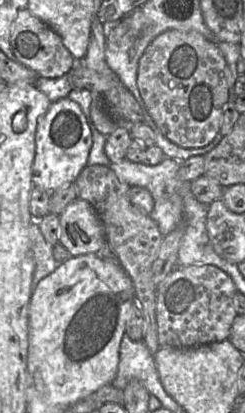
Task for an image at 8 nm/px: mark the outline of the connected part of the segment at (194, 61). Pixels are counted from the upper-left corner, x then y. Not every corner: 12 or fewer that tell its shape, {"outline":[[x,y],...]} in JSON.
{"outline":[[171,29],[137,87],[177,146],[219,133],[229,68],[201,33]]}

